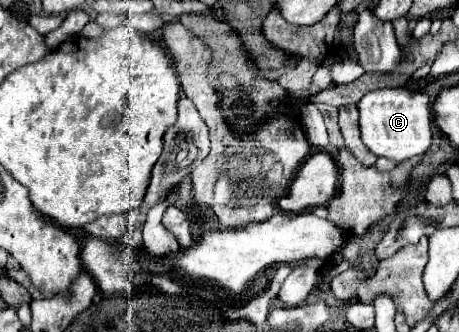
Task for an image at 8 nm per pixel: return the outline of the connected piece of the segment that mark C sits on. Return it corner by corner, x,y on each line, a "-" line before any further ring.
384,88
384,90
374,90
362,96
358,102
360,110
360,130
362,130
362,142
376,154
376,156
386,156
394,160
396,164
412,158
412,156
422,156
432,142
432,124
430,124
430,98
424,92
410,92
406,88

